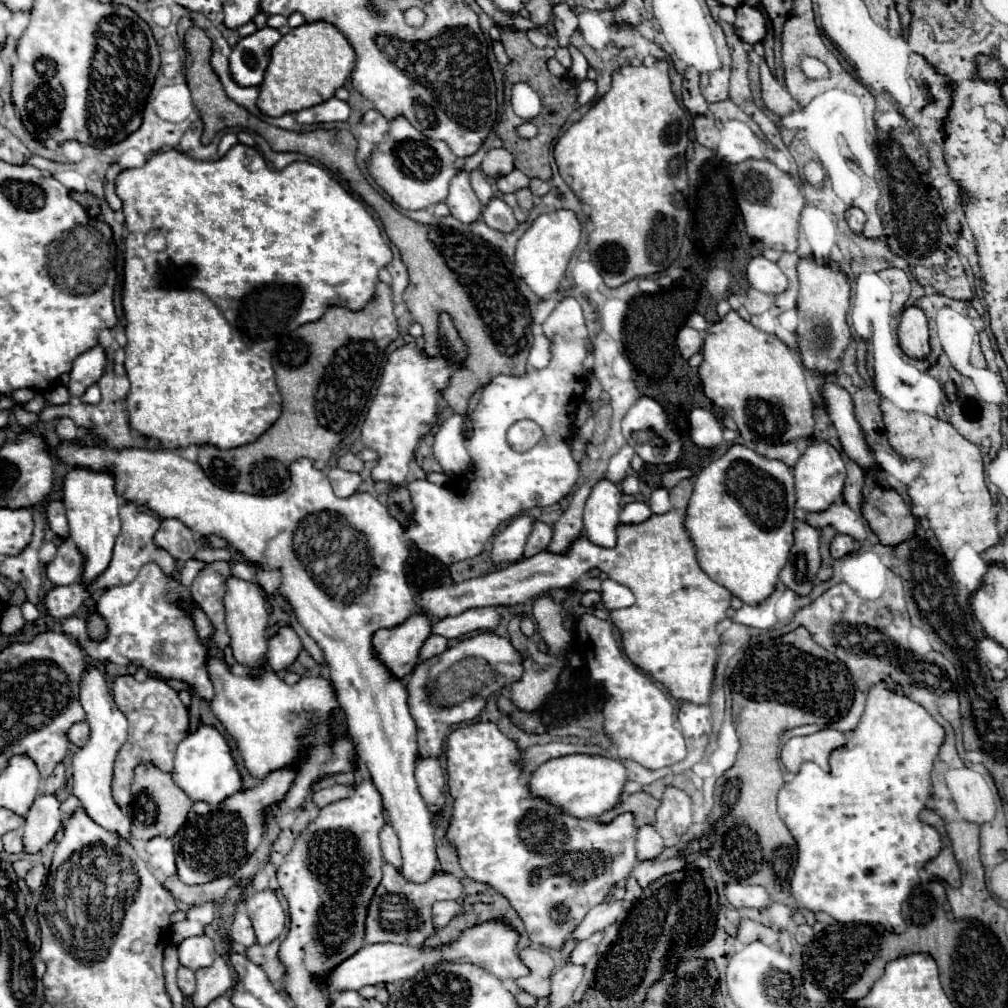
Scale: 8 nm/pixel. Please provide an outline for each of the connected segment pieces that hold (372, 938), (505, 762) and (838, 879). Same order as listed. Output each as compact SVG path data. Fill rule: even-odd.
M390 864L382 866L384 878L374 894L374 902L370 904L370 914L366 918L366 942L400 942L410 946L420 946L434 934L434 926L430 922L430 906L438 900L456 900L462 894L462 884L452 874L434 874L430 882L412 884L402 878Z
M478 722L454 730L446 742L446 758L448 790L452 790L454 796L448 840L458 850L462 870L472 880L490 884L510 900L534 944L560 950L588 910L604 902L612 888L630 876L636 864L634 816L620 814L610 824L600 824L598 820L570 818L548 802L532 798L526 784L522 784L524 774L516 742L506 738L494 722Z
M876 686L868 694L864 716L848 744L830 756L830 772L816 770L814 762L804 762L794 780L784 784L778 792L778 814L798 844L798 864L790 886L800 906L826 912L842 924L880 924L896 934L906 930L900 906L920 884L918 874L924 864L940 850L938 832L920 822L918 814L930 796L932 762L942 740L944 728L920 704Z

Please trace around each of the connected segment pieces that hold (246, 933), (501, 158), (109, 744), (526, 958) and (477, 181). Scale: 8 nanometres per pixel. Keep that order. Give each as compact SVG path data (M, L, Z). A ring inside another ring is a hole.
M238 912L234 916L234 926L230 928L230 936L234 942L250 948L252 944L256 944L256 936L254 936L254 928L250 918L246 916L246 912Z
M494 148L490 150L484 160L482 160L482 172L490 178L500 178L500 176L506 176L514 170L514 164L512 164L512 154L504 148Z
M88 664L82 672L80 680L80 704L86 712L86 722L90 724L90 740L84 748L80 748L72 758L72 794L82 802L82 808L106 830L114 830L122 834L122 838L130 836L130 820L122 814L118 804L110 794L112 784L112 766L118 750L126 742L128 736L128 720L114 704L110 694L106 676L92 664Z
M524 948L520 954L522 954L522 962L530 966L530 974L526 978L518 978L516 984L522 986L522 990L534 994L536 998L548 998L554 960L550 958L548 952L534 950L534 948Z
M474 170L470 174L470 184L472 184L472 190L476 192L480 204L486 206L490 202L490 198L494 196L494 192L492 192L492 186L486 182L486 178L480 174L480 170Z

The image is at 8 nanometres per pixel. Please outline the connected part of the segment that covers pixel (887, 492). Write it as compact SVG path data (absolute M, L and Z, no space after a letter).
M876 486L864 500L864 518L868 520L872 532L884 546L898 546L916 536L918 520L912 516L910 506L892 488Z

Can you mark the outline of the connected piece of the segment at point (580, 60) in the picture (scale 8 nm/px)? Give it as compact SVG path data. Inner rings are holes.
M570 46L570 52L572 52L572 72L574 74L568 74L574 82L582 82L584 78L586 78L586 70L589 68L589 64L586 58L574 48L574 46Z

